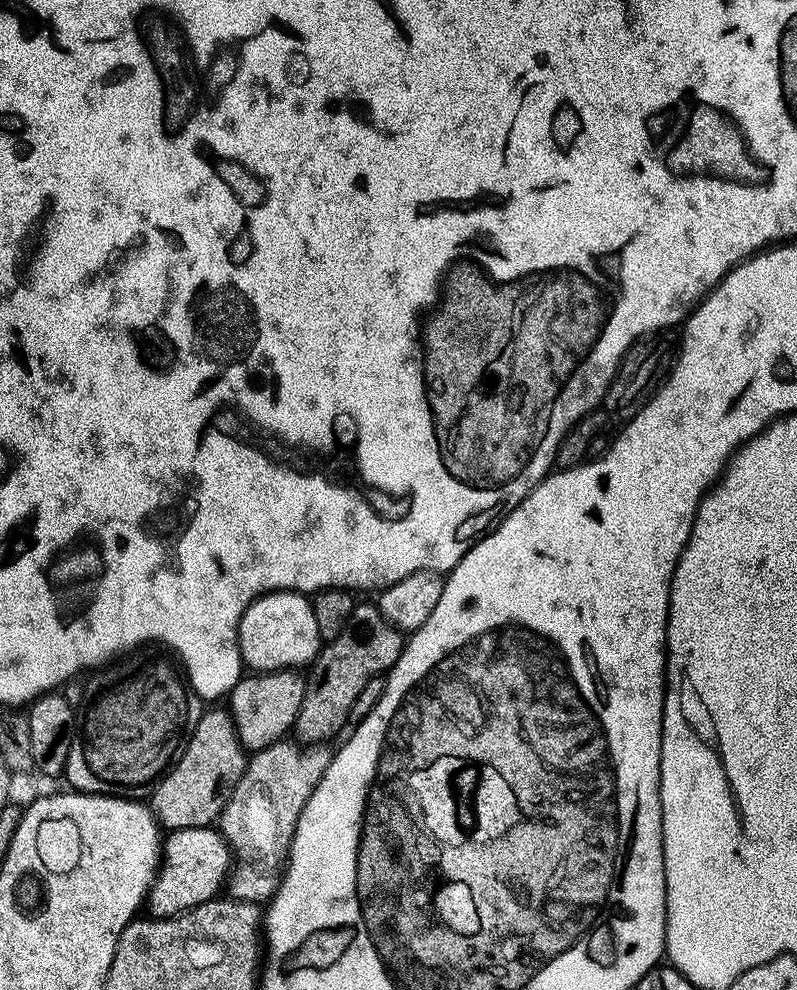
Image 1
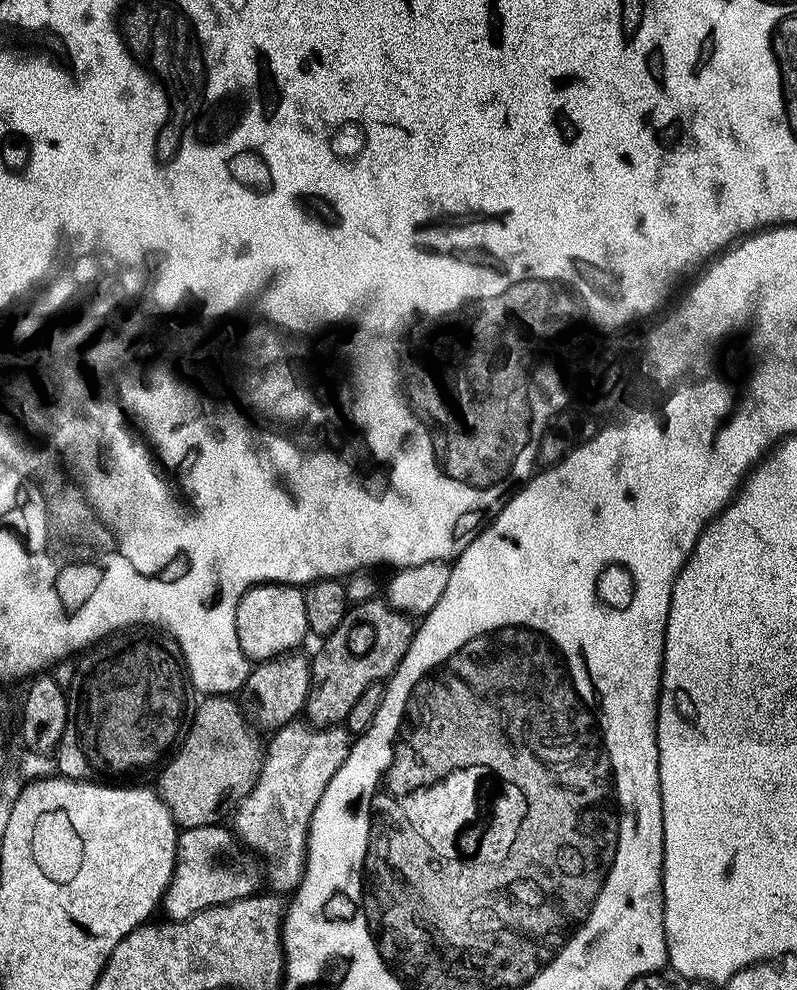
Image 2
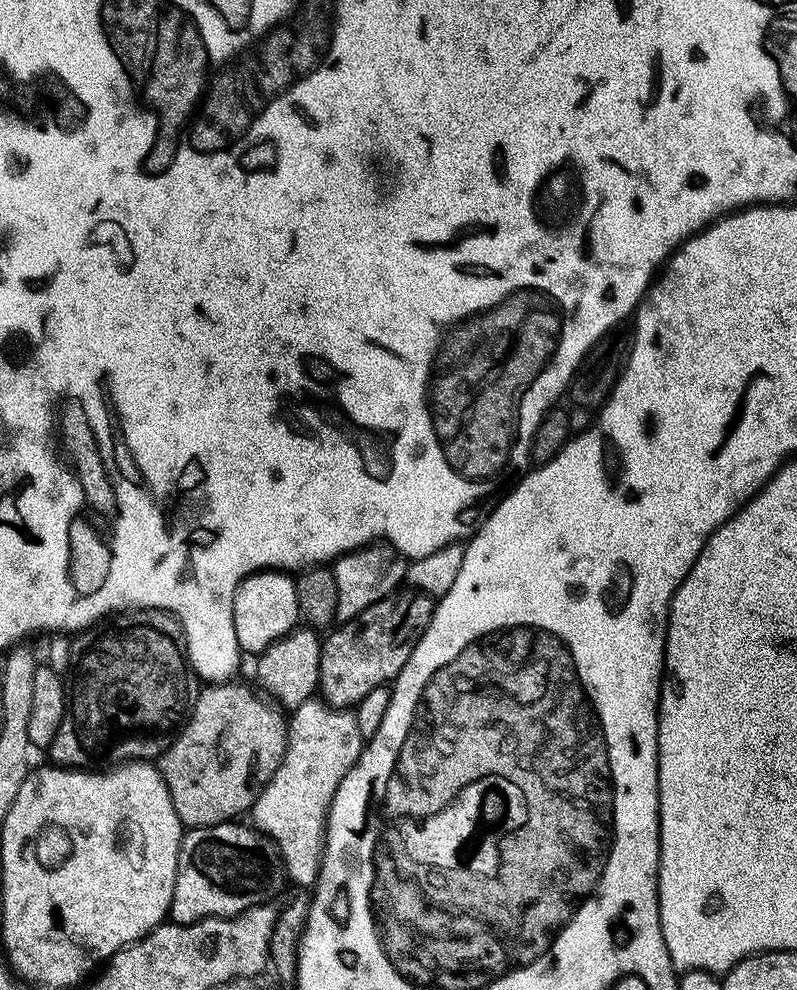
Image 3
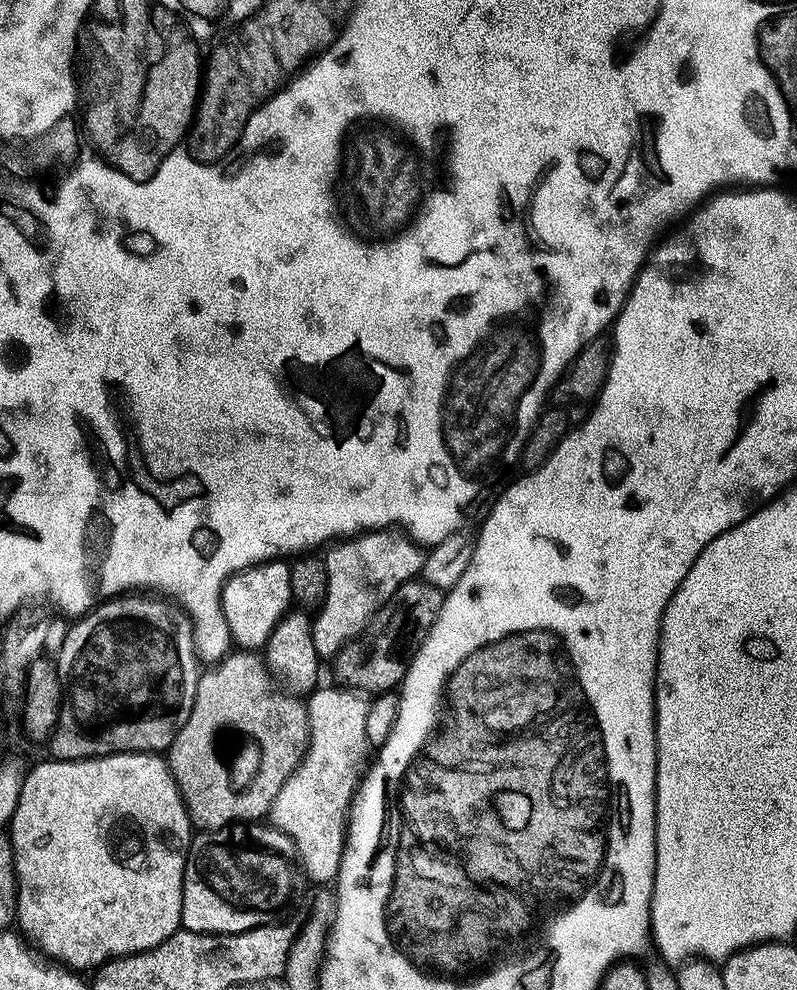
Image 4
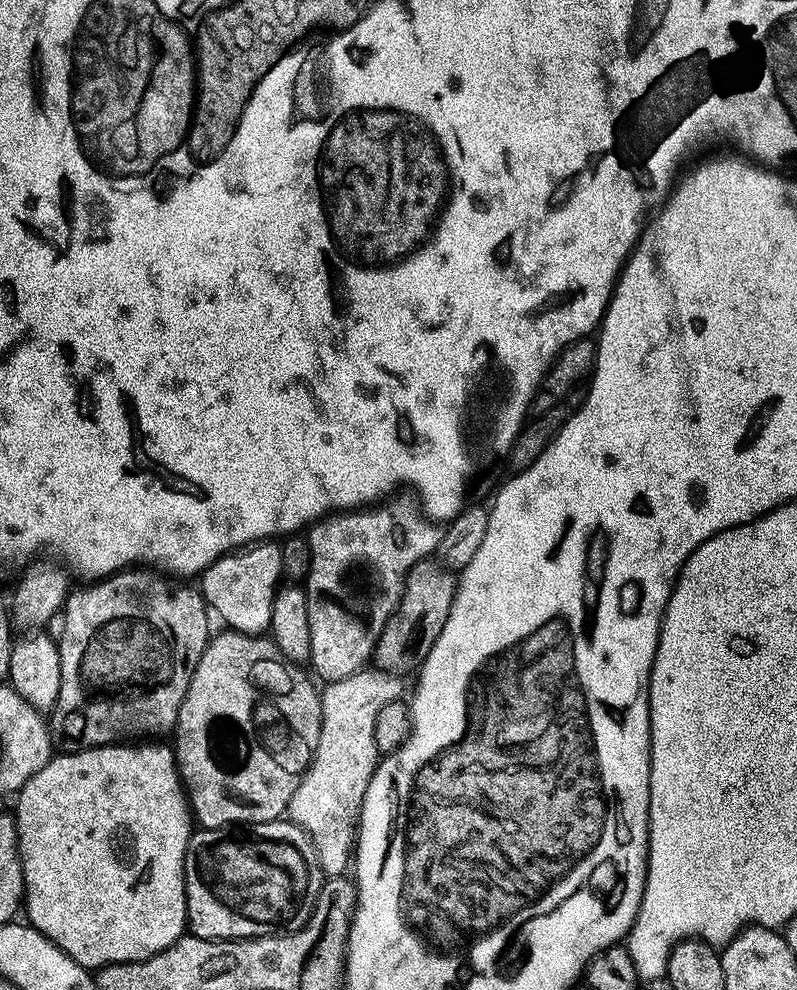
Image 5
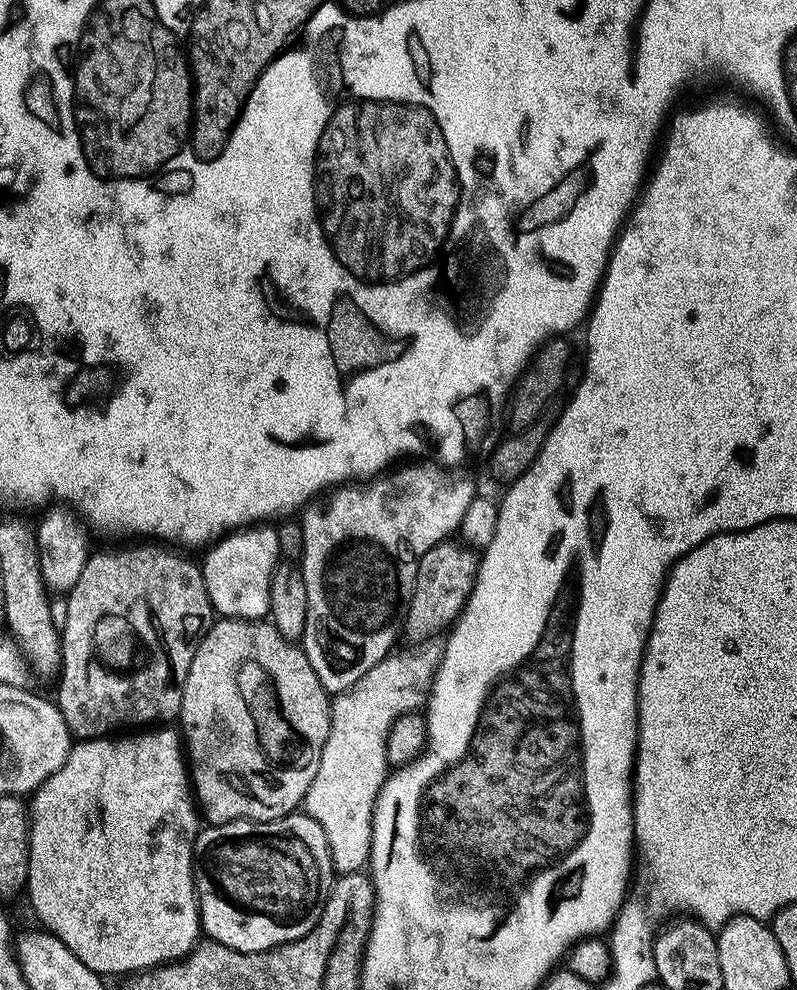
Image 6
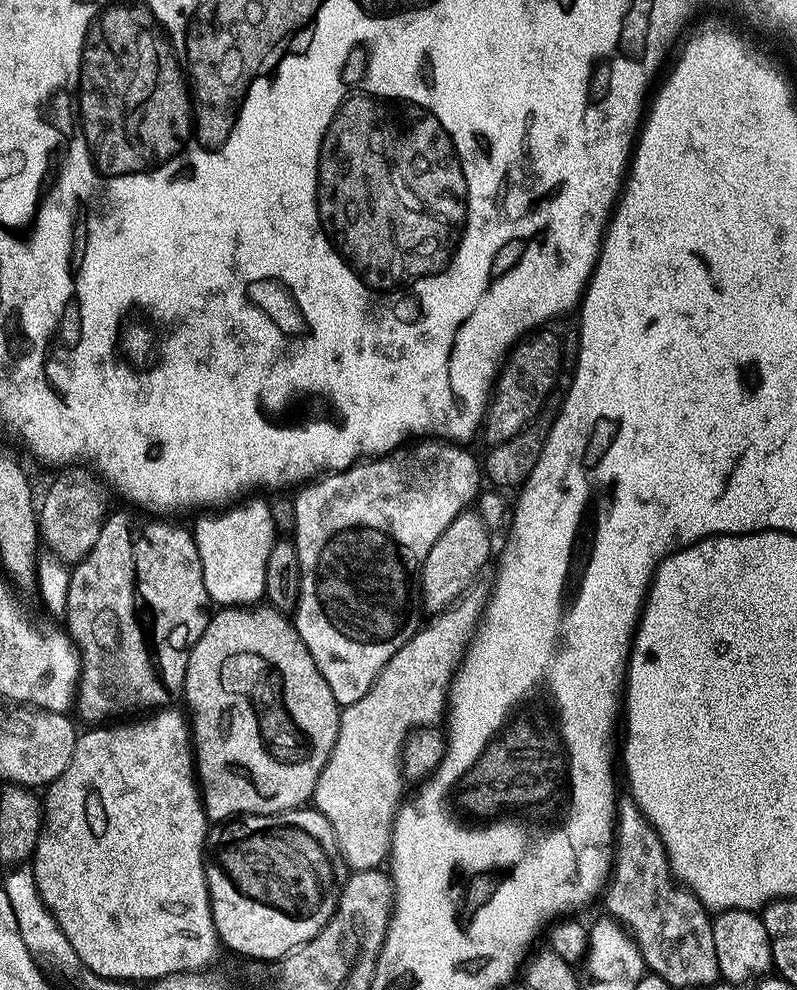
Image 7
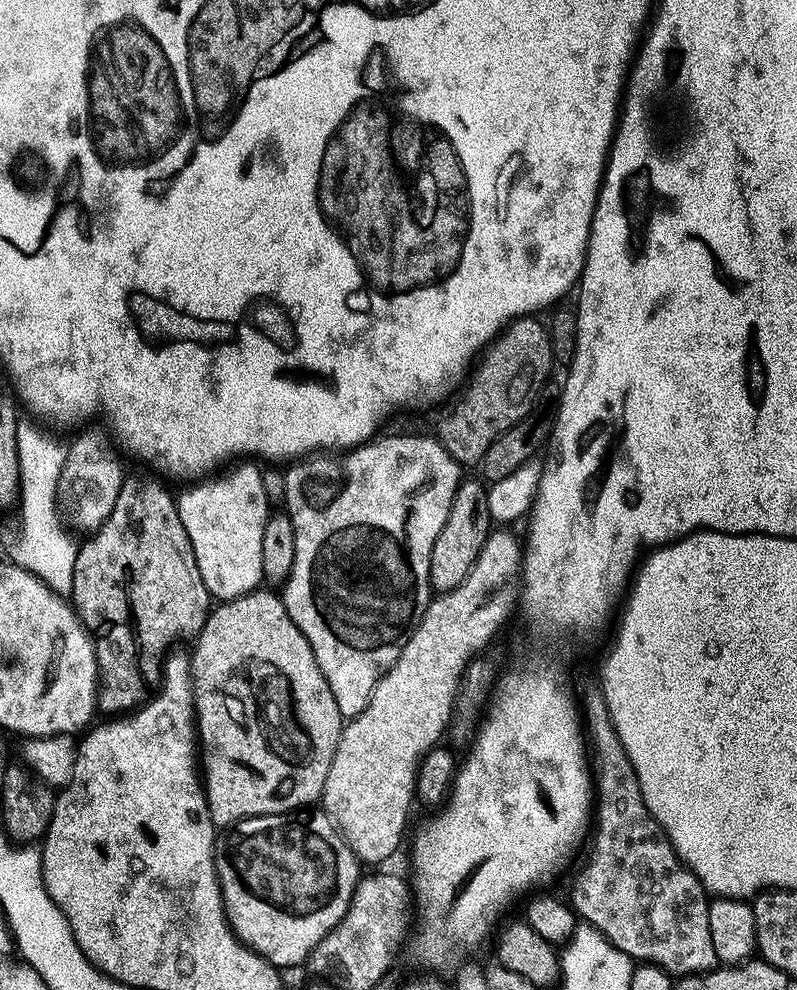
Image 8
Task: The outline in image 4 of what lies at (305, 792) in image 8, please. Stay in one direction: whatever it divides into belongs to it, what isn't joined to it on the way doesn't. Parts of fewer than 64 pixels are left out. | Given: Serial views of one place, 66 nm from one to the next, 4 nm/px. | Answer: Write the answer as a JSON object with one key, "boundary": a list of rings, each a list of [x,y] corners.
{"boundary":[[[233,650],[217,660],[220,661],[213,668],[201,671],[190,718],[186,718],[186,726],[178,730],[178,738],[174,738],[166,753],[168,769],[172,771],[193,829],[206,832],[267,817],[274,798],[278,798],[278,790],[282,790],[308,749],[305,701],[281,687],[268,671],[263,655],[252,650]]]}

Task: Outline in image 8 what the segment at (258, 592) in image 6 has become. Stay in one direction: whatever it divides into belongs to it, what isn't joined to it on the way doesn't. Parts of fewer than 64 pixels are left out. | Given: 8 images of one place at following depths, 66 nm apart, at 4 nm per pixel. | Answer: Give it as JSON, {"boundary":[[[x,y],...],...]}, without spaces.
{"boundary":[[[240,462],[232,467],[236,466],[237,468],[232,468],[221,476],[212,474],[199,482],[189,483],[192,485],[181,496],[175,497],[178,518],[182,518],[182,526],[186,526],[190,546],[194,546],[194,558],[198,558],[198,570],[202,573],[202,582],[206,582],[208,595],[220,602],[233,600],[247,592],[255,592],[261,587],[264,578],[262,536],[270,515],[268,488],[264,485],[264,476],[260,473],[259,463]]]}

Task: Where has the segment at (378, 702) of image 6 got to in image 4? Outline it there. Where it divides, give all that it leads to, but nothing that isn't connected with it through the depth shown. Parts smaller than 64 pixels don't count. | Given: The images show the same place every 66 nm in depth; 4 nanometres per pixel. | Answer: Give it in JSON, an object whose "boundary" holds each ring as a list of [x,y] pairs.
{"boundary":[[[347,686],[324,687],[317,687],[307,697],[308,749],[282,790],[278,790],[270,813],[271,827],[291,838],[303,875],[305,872],[314,883],[320,884],[316,886],[331,885],[336,879],[348,827],[348,809],[370,763],[366,734],[369,697]]]}

